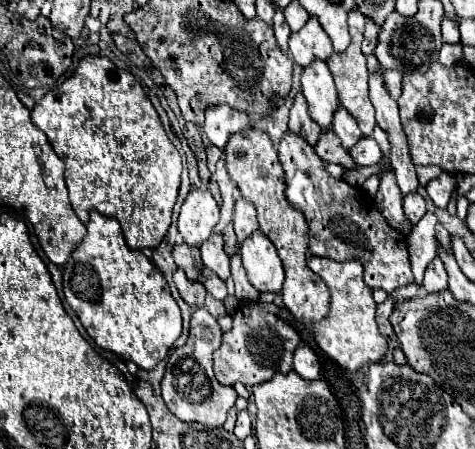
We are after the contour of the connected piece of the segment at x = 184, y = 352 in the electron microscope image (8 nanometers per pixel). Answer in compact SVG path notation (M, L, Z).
M196 309L190 319L190 333L182 347L176 347L166 363L166 373L162 379L162 399L170 405L170 411L188 423L202 423L206 427L222 427L228 411L236 403L236 391L232 387L224 387L216 381L212 373L212 353L218 349L222 341L222 331L218 321L206 311Z

